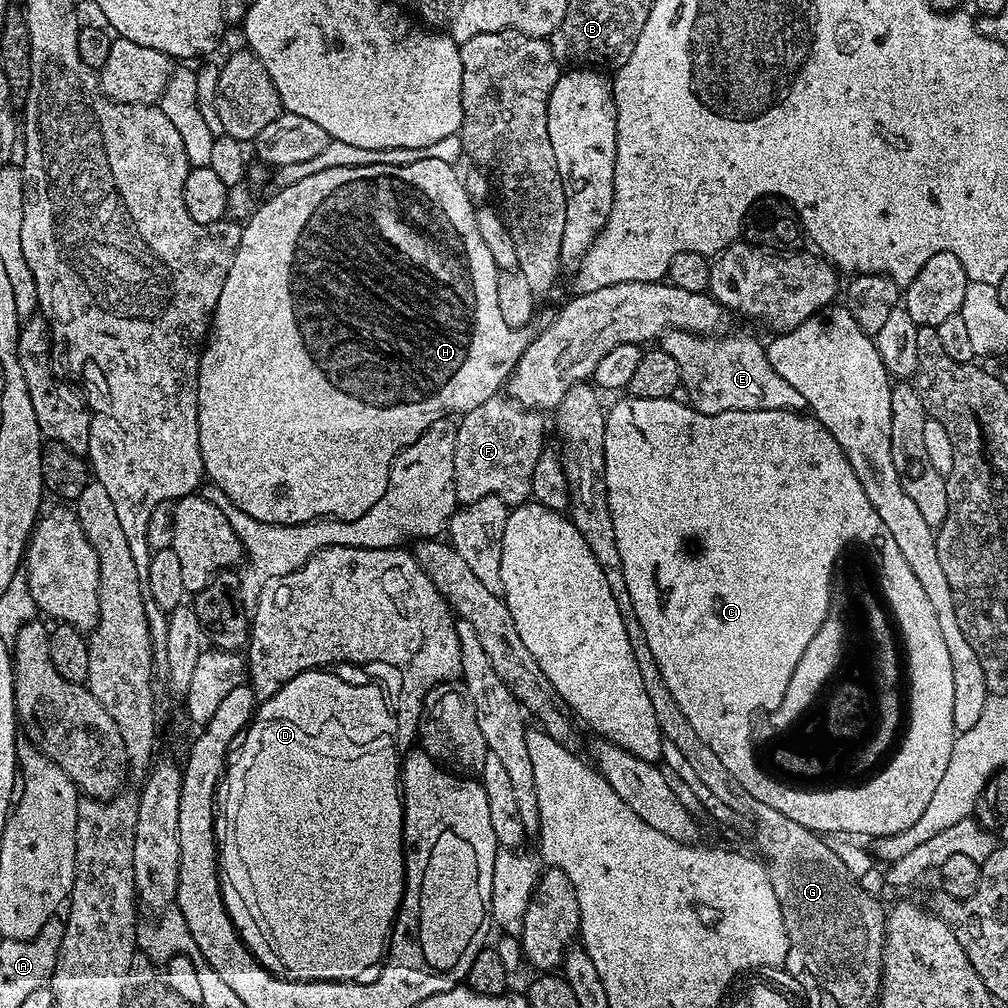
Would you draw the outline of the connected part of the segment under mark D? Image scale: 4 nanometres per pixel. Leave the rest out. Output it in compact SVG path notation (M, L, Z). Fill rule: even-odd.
M313 670L303 672L294 677L290 682L286 682L286 686L282 686L282 690L278 690L278 694L274 694L268 700L263 701L257 707L249 725L244 729L238 740L238 747L241 756L231 759L232 780L228 780L228 784L232 784L232 788L228 788L228 844L222 844L222 875L224 876L224 896L228 896L228 912L232 912L234 922L232 925L236 927L238 938L252 952L256 960L263 966L267 972L271 972L277 978L287 978L289 980L302 980L311 982L314 980L327 980L329 982L350 982L359 979L367 968L376 965L385 955L387 943L391 935L391 927L396 921L396 913L400 911L400 903L404 900L404 854L406 845L404 842L404 802L402 799L402 785L400 782L400 765L402 763L401 753L398 751L396 743L396 717L393 709L388 709L388 700L384 697L384 692L376 684L351 684L348 680L343 680L340 676L335 676L332 670ZM232 810L236 816L236 834L232 840Z

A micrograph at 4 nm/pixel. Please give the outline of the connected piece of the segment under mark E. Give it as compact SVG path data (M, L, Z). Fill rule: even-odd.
M669 330L662 337L662 347L666 354L670 354L678 362L678 370L680 371L680 383L684 384L687 390L690 390L690 405L696 411L702 414L710 414L717 416L726 410L782 410L789 409L793 412L803 413L808 408L806 398L802 398L802 394L798 394L798 390L794 390L794 386L790 386L790 382L786 382L786 378L778 375L778 370L774 370L774 366L770 366L770 358L763 343L759 344L752 336L724 336L725 334L713 334L710 336L697 336L694 332L682 332L679 330Z

